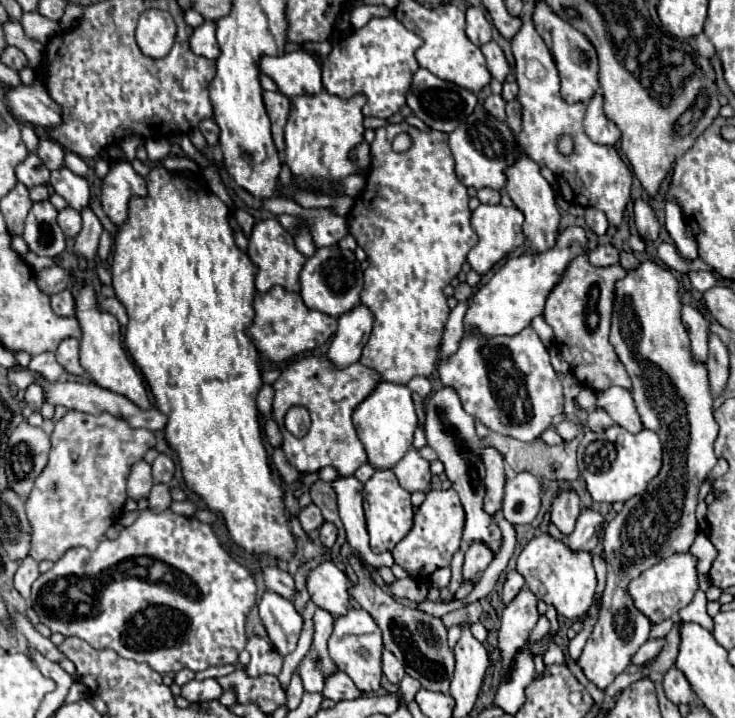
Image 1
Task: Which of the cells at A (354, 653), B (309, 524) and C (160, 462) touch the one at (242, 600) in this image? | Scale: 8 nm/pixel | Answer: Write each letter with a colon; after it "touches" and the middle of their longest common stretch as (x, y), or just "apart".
A: apart
B: apart
C: apart

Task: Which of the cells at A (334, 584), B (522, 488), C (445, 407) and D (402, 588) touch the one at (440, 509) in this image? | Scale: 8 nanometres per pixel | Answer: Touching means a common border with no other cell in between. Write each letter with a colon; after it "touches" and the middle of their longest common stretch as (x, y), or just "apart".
A: apart
B: apart
C: touches (463, 513)
D: touches (416, 580)

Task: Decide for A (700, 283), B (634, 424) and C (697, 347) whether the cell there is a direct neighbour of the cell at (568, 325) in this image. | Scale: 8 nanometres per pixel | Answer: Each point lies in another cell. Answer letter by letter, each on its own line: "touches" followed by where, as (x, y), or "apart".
A: apart
B: touches (615, 385)
C: apart

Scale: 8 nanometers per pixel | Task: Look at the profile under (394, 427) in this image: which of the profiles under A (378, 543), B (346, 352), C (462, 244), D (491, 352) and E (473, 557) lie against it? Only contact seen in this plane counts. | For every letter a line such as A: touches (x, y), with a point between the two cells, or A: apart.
A: touches (383, 469)
B: apart
C: touches (394, 383)
D: apart
E: apart

